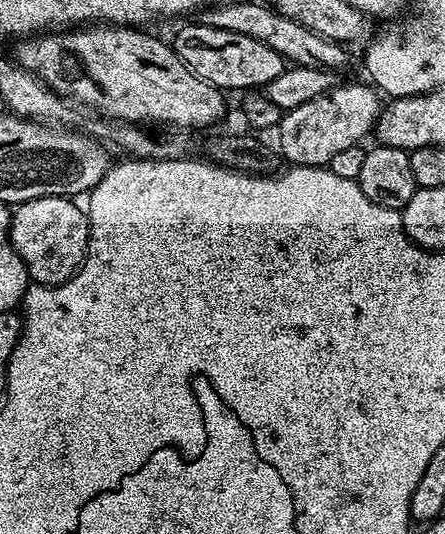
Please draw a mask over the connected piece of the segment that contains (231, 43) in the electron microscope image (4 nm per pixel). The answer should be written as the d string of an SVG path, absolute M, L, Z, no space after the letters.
M193 21L189 27L182 28L177 33L176 40L171 40L170 45L179 59L190 69L190 73L194 73L210 85L219 87L225 93L231 93L231 91L243 93L249 89L262 89L267 83L274 81L274 77L278 77L278 73L282 73L286 66L286 60L278 53L274 53L270 45L262 45L262 41L254 41L254 37L246 37L246 33L234 33L230 29L207 27L205 23L199 21Z

